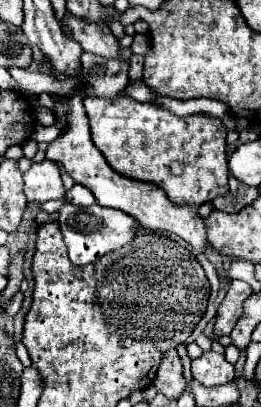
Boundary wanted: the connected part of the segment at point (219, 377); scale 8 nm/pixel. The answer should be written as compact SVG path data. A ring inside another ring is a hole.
M208 351L192 361L192 379L204 387L218 387L234 381L234 365L230 365L224 355Z

